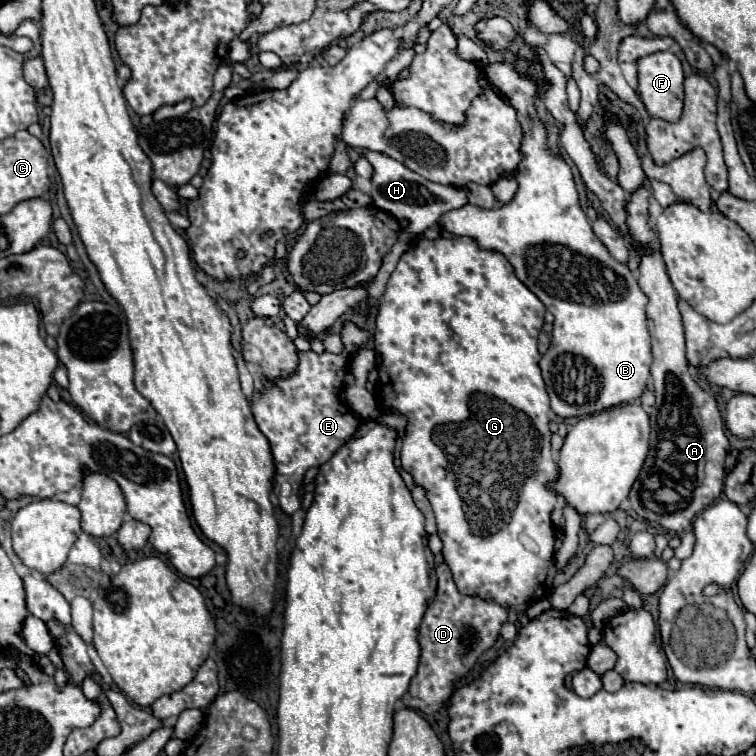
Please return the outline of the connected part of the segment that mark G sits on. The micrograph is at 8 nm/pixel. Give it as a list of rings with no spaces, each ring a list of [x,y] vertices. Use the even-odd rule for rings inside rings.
[[[439,228],[427,230],[419,242],[407,250],[397,268],[393,270],[387,290],[379,302],[379,312],[375,318],[375,352],[381,356],[379,360],[379,404],[381,408],[389,408],[397,414],[403,414],[407,418],[407,428],[401,444],[401,466],[405,472],[409,472],[415,480],[417,486],[425,488],[425,496],[429,498],[435,518],[437,518],[437,534],[443,542],[443,558],[445,564],[449,566],[453,580],[459,588],[461,594],[467,596],[481,596],[481,598],[491,598],[503,606],[515,606],[515,604],[525,604],[533,600],[541,600],[549,594],[549,584],[547,584],[547,572],[551,572],[551,586],[555,578],[555,528],[551,522],[551,512],[559,500],[557,492],[551,488],[551,484],[557,480],[559,468],[553,460],[551,452],[551,430],[549,430],[549,396],[545,392],[545,384],[541,378],[539,370],[539,360],[541,354],[537,350],[537,336],[543,328],[543,314],[545,306],[543,302],[521,282],[517,280],[511,264],[507,258],[499,252],[489,252],[481,250],[475,240],[465,238],[465,236],[451,236],[445,234]],[[451,404],[467,404],[471,416],[467,420],[453,422],[451,420]]]

